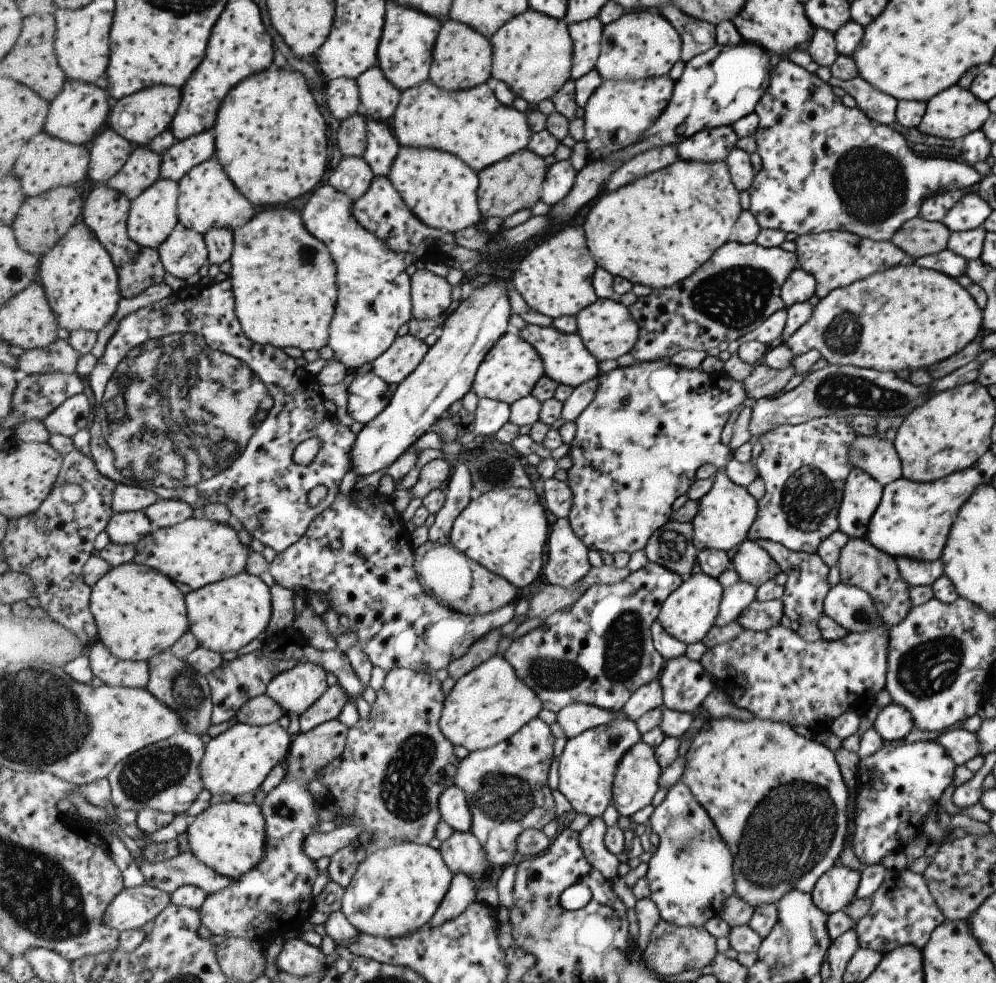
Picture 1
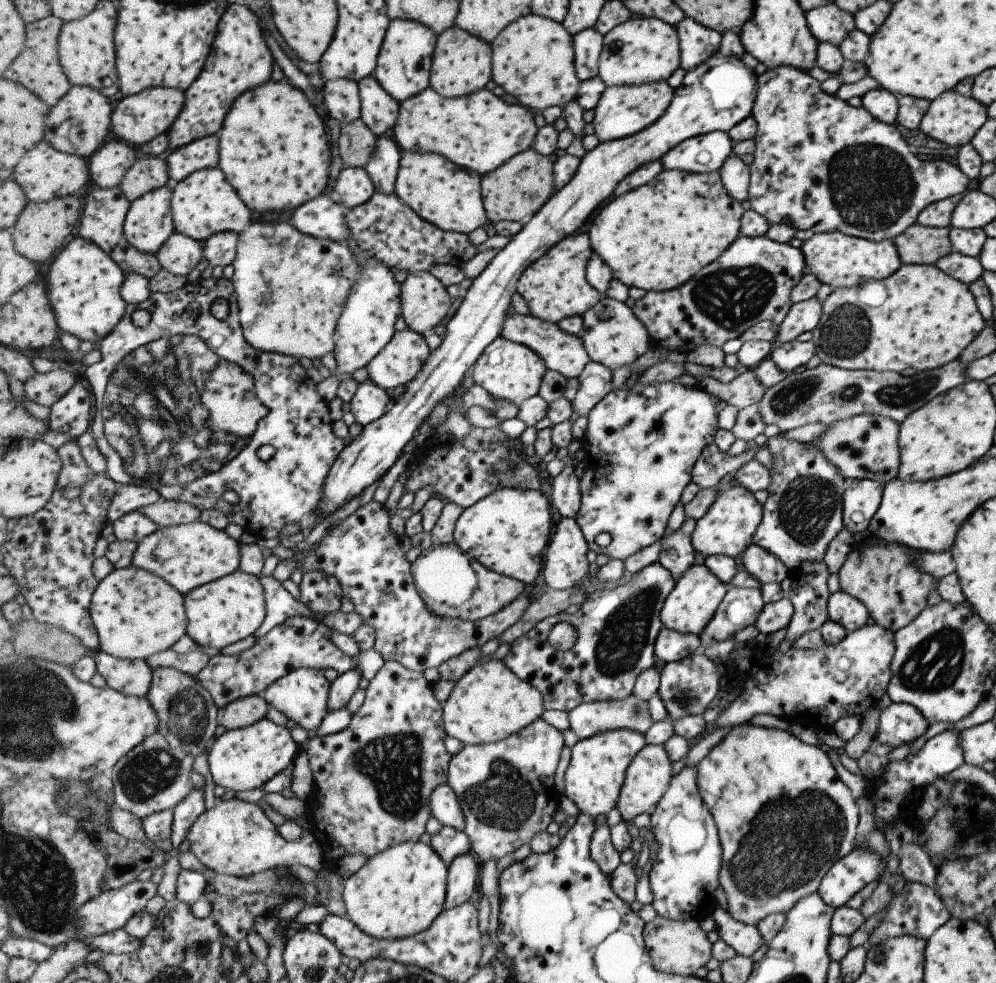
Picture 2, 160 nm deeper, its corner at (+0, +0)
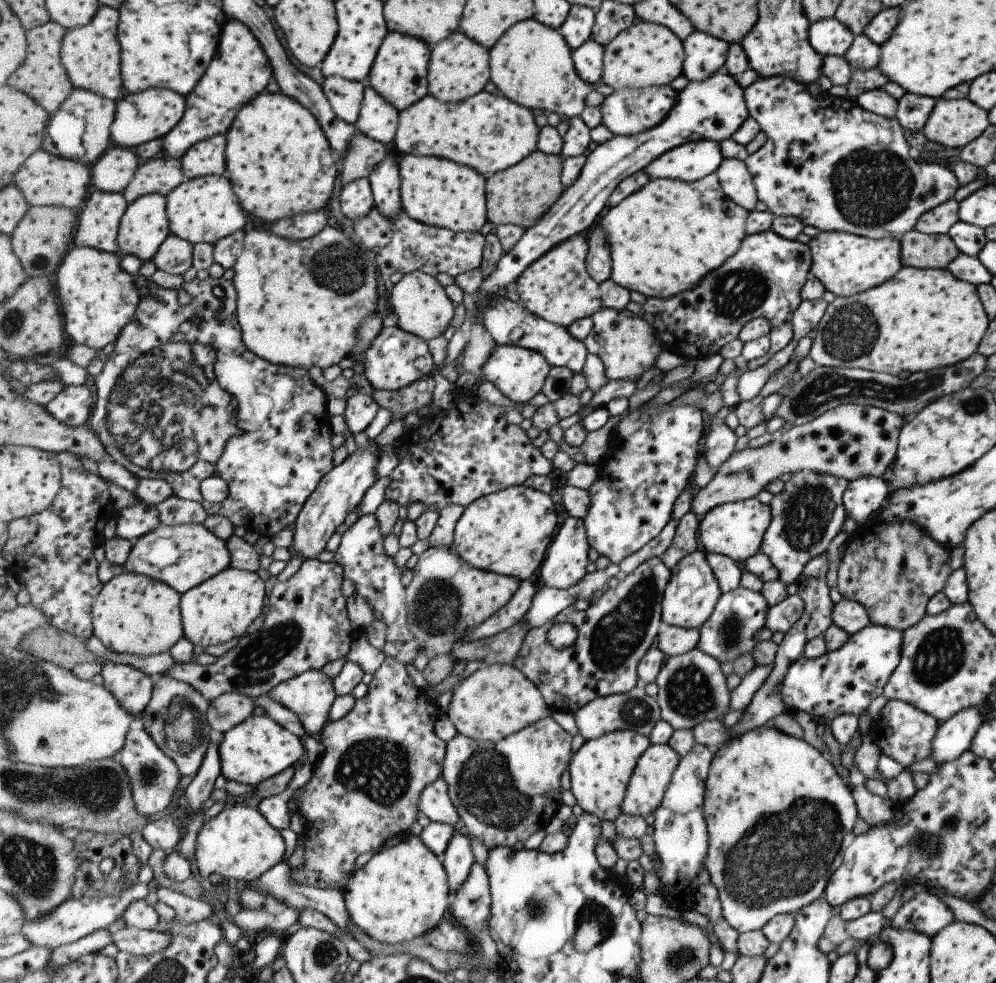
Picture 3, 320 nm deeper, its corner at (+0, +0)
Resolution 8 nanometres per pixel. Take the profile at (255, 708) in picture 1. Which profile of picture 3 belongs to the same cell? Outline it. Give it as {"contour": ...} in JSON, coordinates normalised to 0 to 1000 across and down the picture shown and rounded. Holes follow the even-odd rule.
{"contour":[[[226,705],[211,714],[208,730],[214,742],[227,746],[236,738],[250,730],[257,714],[248,707]]]}

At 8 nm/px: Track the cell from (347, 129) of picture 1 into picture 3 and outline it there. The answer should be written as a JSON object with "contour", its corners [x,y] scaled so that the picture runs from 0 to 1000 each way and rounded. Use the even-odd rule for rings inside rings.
{"contour":[[[358,134],[351,146],[351,153],[344,160],[342,185],[345,188],[368,180],[390,160],[389,149],[384,144]]]}

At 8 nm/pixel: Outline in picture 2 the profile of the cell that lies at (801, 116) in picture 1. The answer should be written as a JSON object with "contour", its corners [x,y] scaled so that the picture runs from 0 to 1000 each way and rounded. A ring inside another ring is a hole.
{"contour":[[[788,66],[780,70],[770,70],[760,77],[760,92],[757,98],[757,106],[753,117],[759,124],[759,135],[756,140],[758,151],[753,163],[753,212],[763,218],[772,228],[790,227],[799,234],[814,234],[816,237],[833,237],[840,235],[847,239],[860,242],[868,242],[873,245],[886,245],[899,242],[912,230],[915,230],[923,216],[932,208],[953,201],[960,197],[966,197],[971,193],[973,182],[959,169],[950,164],[927,164],[922,163],[915,153],[911,152],[911,144],[907,143],[907,136],[899,131],[899,126],[891,126],[877,120],[866,109],[855,109],[837,96],[829,96],[822,90],[823,83],[817,80],[809,72],[803,72]]]}

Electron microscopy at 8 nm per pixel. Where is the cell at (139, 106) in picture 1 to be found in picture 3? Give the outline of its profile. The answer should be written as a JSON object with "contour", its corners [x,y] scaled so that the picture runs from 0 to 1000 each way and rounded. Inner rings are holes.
{"contour":[[[151,90],[139,95],[130,95],[118,104],[118,111],[112,128],[112,144],[119,150],[137,153],[140,148],[146,148],[153,142],[164,141],[183,122],[188,112],[187,97],[172,91]]]}

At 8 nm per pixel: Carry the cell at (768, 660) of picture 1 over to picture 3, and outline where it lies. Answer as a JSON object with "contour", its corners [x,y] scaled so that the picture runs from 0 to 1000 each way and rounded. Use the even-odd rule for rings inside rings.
{"contour":[[[873,633],[862,643],[852,646],[846,657],[837,662],[829,662],[828,665],[817,670],[802,668],[792,677],[781,698],[788,722],[805,722],[813,726],[814,729],[822,728],[830,734],[843,726],[864,728],[874,712],[886,706],[887,698],[903,673],[905,659],[906,642],[887,636],[878,636]]]}

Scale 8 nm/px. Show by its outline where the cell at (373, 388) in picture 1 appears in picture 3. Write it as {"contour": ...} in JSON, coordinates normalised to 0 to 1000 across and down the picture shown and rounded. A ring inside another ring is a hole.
{"contour":[[[369,399],[358,400],[347,407],[344,421],[346,429],[353,440],[364,439],[380,424],[382,411]]]}

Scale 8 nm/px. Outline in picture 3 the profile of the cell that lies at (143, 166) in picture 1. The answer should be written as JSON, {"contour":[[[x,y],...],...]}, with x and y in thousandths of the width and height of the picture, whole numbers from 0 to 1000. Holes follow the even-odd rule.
{"contour":[[[163,158],[143,165],[126,198],[134,208],[144,198],[160,196],[169,200],[188,183],[183,163]]]}

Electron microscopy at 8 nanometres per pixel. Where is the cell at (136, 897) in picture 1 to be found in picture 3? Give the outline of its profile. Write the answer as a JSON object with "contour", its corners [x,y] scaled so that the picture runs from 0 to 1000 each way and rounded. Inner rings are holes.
{"contour":[[[136,898],[128,905],[117,908],[113,911],[99,910],[97,913],[79,913],[67,915],[62,921],[55,923],[49,930],[45,932],[26,937],[22,944],[22,950],[25,951],[29,958],[33,958],[35,962],[52,964],[68,961],[77,958],[79,955],[85,954],[94,946],[113,945],[113,938],[117,934],[123,934],[124,928],[137,916],[148,914],[148,909],[155,901],[152,899]]]}

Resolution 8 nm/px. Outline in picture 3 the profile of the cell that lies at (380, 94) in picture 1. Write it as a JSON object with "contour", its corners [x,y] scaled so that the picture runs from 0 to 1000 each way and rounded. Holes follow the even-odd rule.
{"contour":[[[368,86],[361,121],[356,126],[360,134],[385,146],[393,146],[399,139],[401,125],[402,112]]]}

